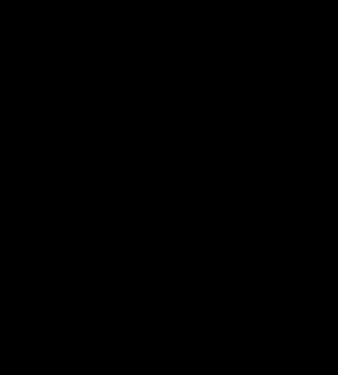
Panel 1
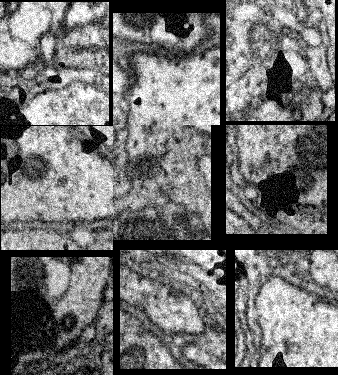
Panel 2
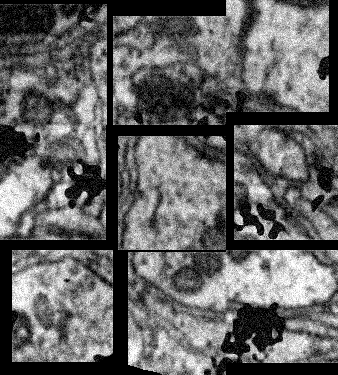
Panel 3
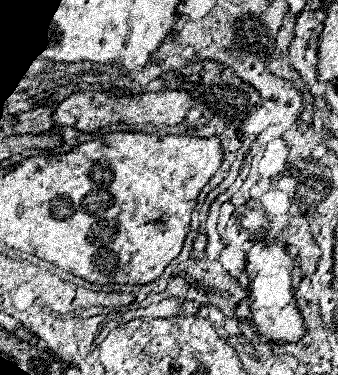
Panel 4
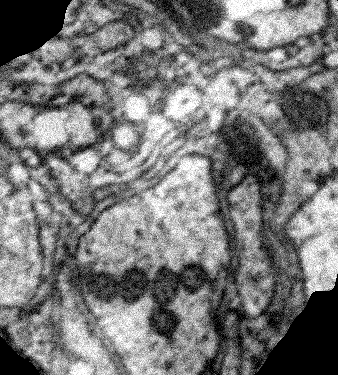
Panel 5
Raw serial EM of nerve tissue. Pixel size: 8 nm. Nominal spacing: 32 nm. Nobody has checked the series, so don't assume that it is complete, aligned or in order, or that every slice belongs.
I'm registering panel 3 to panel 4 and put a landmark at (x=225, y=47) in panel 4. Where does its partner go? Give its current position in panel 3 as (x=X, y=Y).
(x=192, y=50)

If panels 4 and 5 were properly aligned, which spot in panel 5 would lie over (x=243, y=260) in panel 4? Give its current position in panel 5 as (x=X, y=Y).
(x=85, y=150)

